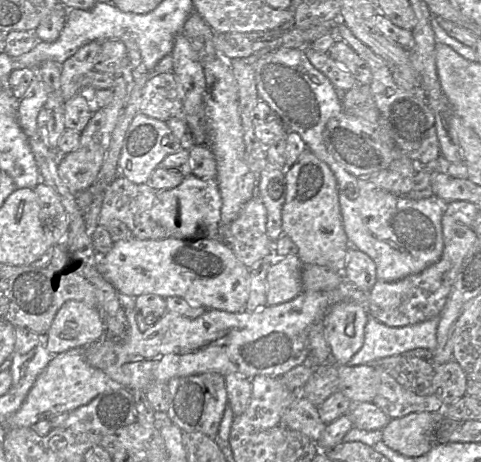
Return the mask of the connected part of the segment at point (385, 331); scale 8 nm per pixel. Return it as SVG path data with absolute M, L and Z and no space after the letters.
M369 315L364 329L364 342L347 363L349 366L370 365L376 360L405 355L416 348L433 352L437 347L440 317L404 327L389 327Z

